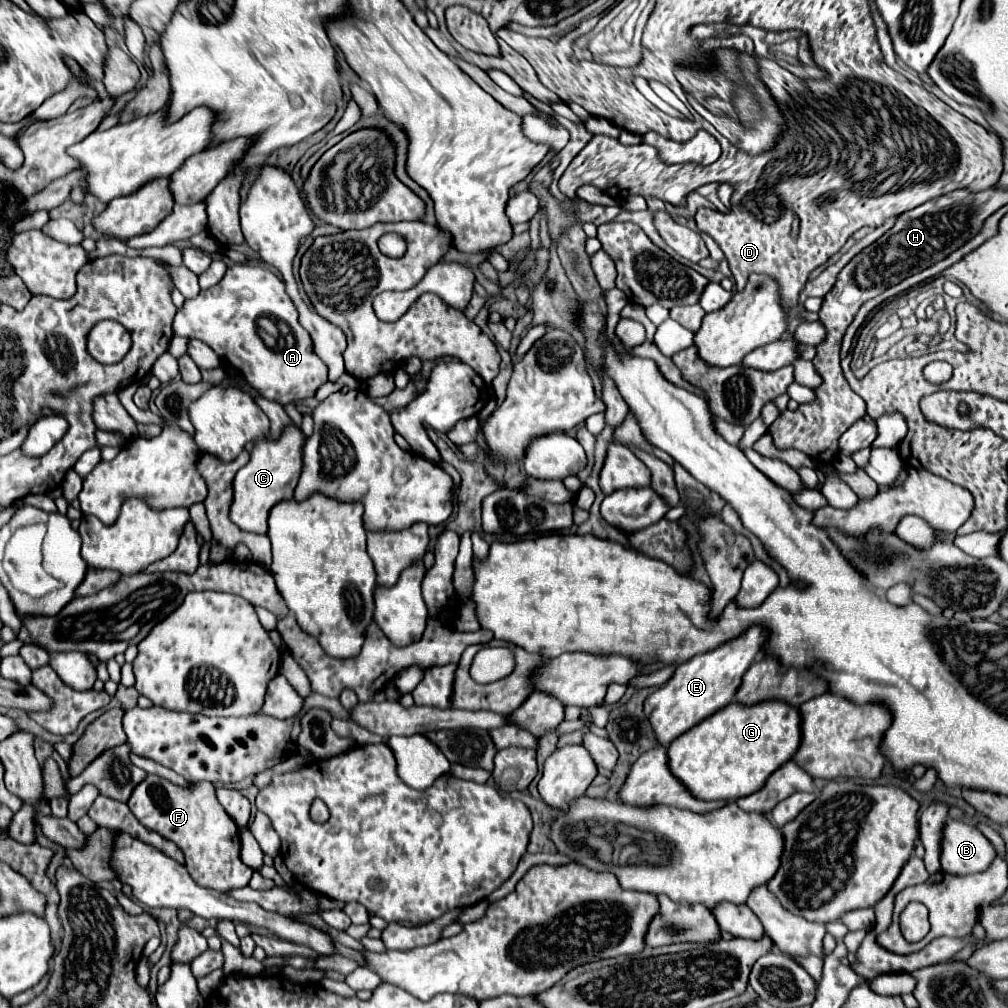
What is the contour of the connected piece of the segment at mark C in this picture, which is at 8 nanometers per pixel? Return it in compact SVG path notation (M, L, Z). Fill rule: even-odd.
M295 425L283 427L279 439L275 441L269 439L267 435L253 441L251 459L245 467L237 471L233 481L235 499L231 505L231 521L237 523L239 529L267 535L267 517L271 507L281 501L293 499L293 491L303 469L303 455L301 455L303 443L305 443L305 435Z

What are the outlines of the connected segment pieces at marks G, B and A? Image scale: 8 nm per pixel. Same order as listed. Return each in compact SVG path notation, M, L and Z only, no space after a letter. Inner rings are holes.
M733 701L671 743L669 767L695 797L707 801L735 801L761 789L773 771L793 759L799 745L799 707L785 701L761 701L755 705Z
M947 819L941 837L941 869L949 875L979 873L991 865L995 849L987 837L965 821Z
M233 265L227 269L225 277L211 289L201 291L195 299L187 299L181 309L177 309L173 319L173 333L181 337L193 337L207 343L223 361L235 367L243 379L259 391L261 397L273 399L281 405L309 399L315 391L327 383L327 367L313 351L313 341L309 333L297 321L297 309L285 293L283 281L265 267L249 267L249 265ZM261 321L277 321L277 337L269 337L267 329L261 329Z

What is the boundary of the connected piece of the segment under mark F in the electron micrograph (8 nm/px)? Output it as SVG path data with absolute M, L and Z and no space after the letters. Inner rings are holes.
M147 775L133 789L127 805L145 827L173 841L185 853L187 871L201 887L229 893L249 883L253 869L239 859L239 827L217 801L211 783L203 781L193 783L193 787L179 787L159 775Z

